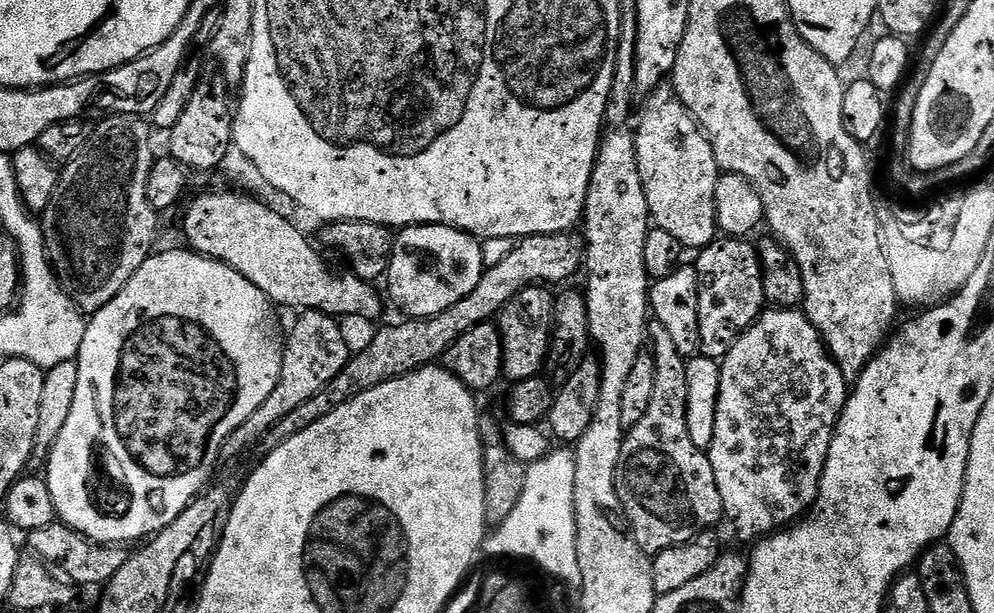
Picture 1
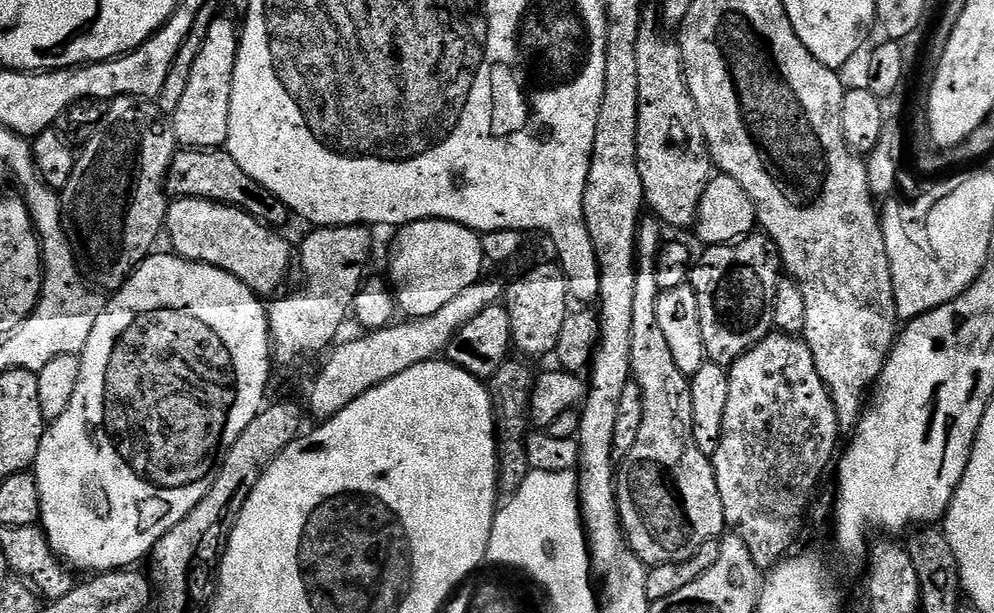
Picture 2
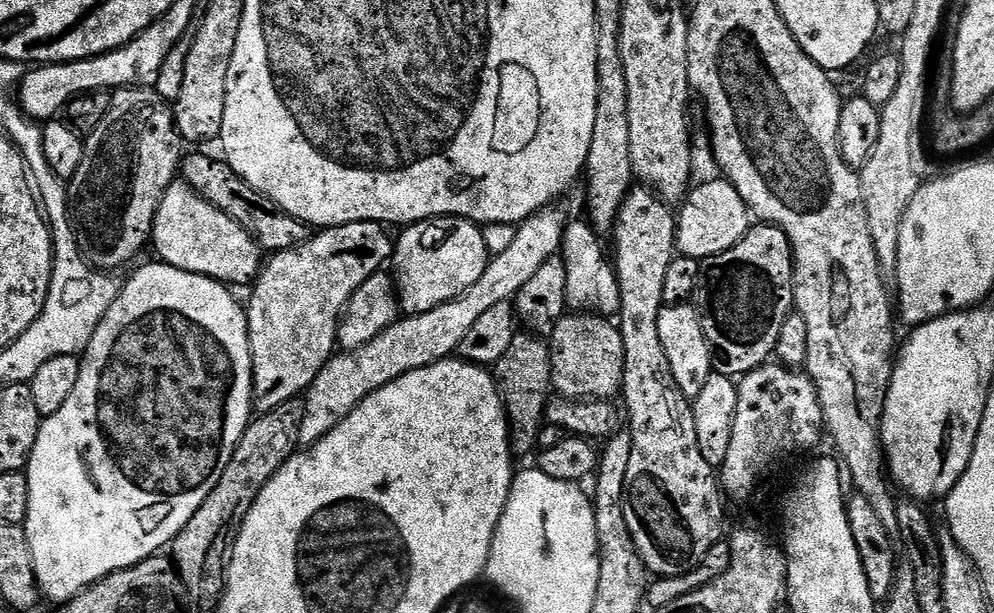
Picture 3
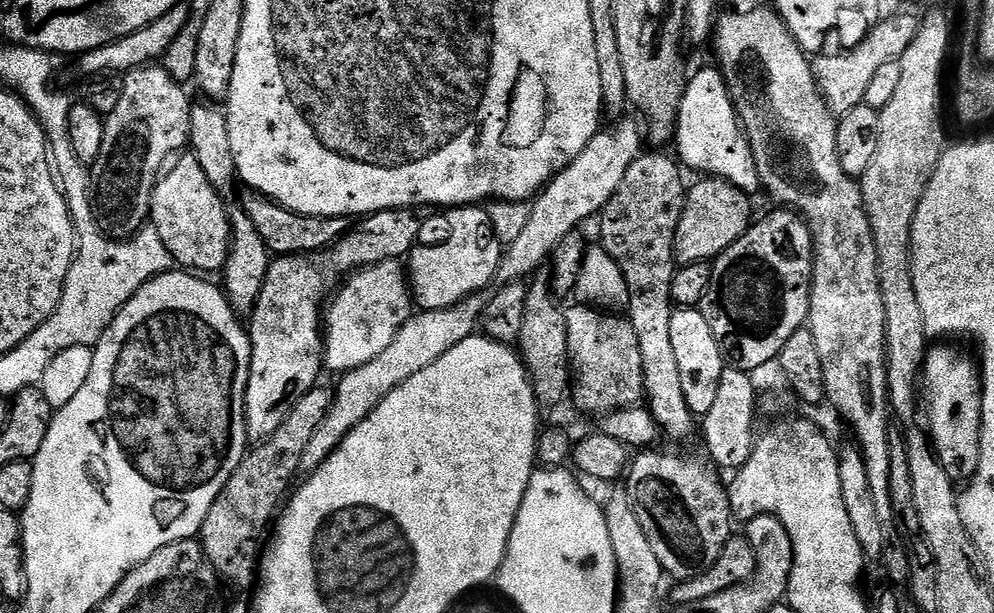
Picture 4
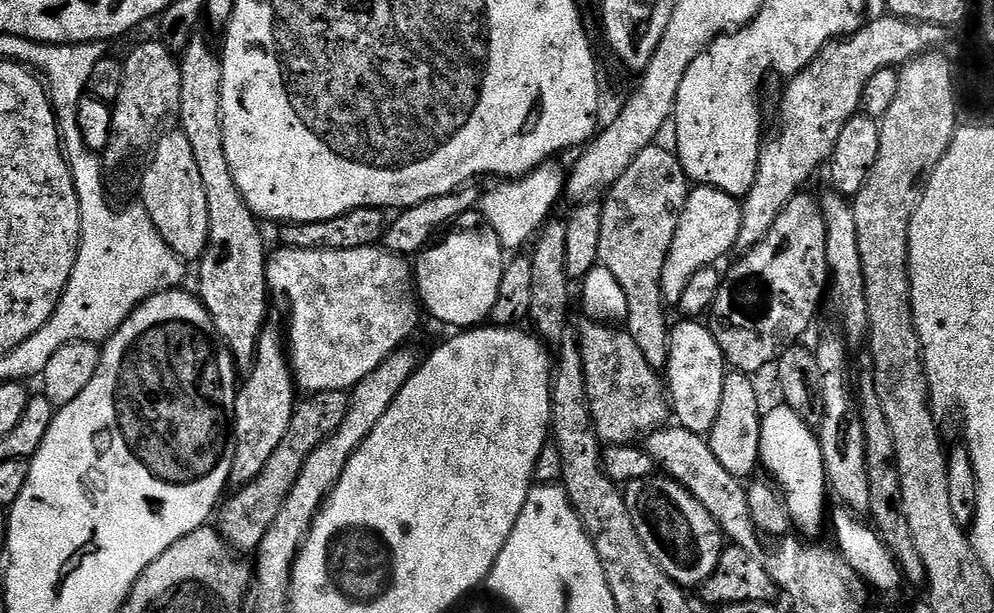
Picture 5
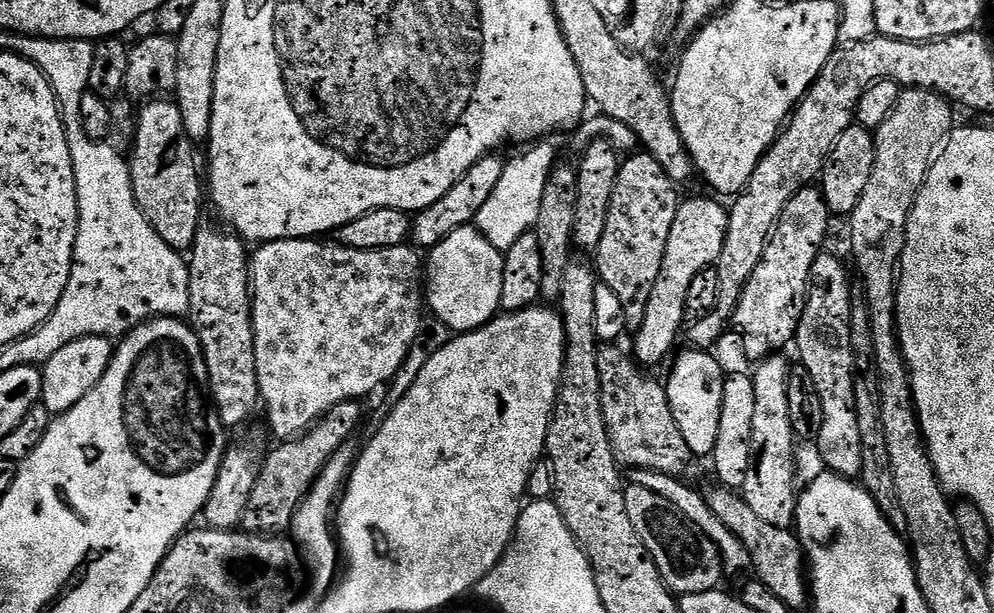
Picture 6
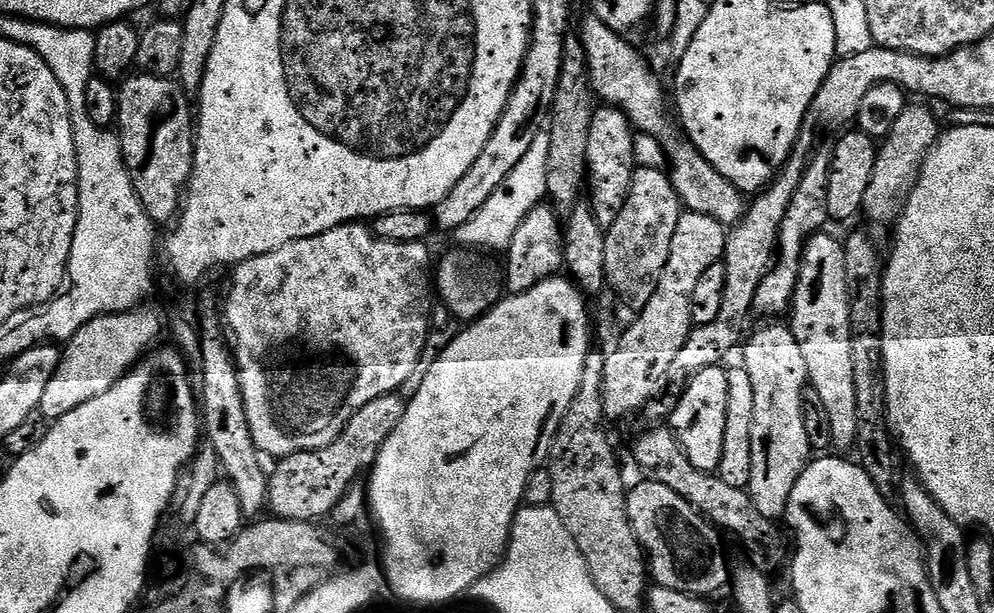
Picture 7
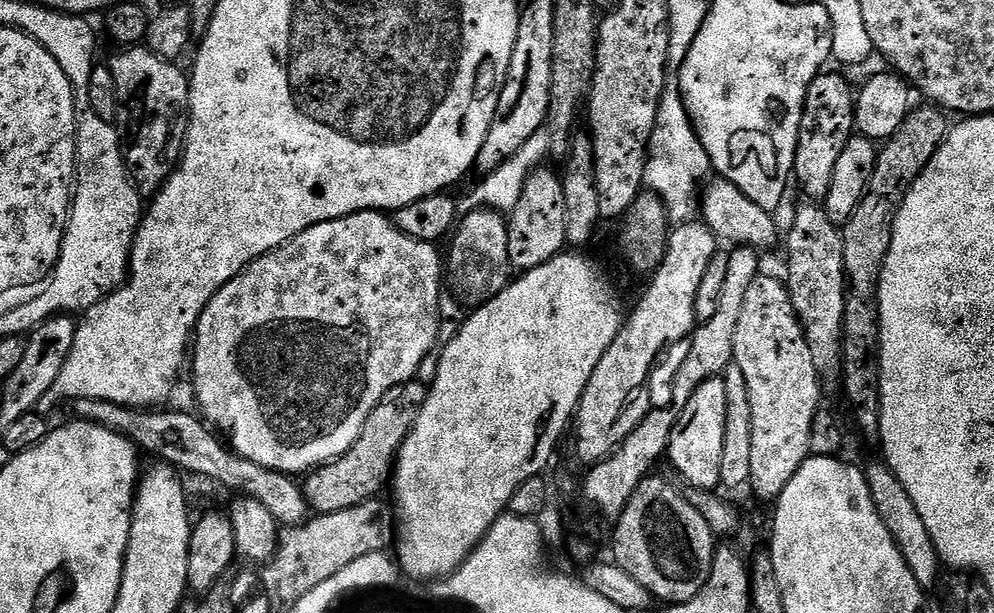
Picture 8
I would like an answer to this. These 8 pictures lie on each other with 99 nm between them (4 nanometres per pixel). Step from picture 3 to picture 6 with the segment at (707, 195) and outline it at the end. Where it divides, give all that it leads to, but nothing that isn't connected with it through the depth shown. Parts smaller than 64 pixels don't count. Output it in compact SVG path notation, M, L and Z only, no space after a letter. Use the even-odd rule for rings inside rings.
M704 196L697 200L685 199L674 218L674 226L670 226L670 242L666 242L666 258L662 258L660 277L658 282L654 282L654 290L650 290L650 298L646 302L646 318L642 318L635 333L634 356L641 365L662 363L668 351L675 346L676 339L679 336L681 339L686 324L684 311L690 282L694 282L702 270L713 267L722 254L728 229L728 208L720 205L719 199L716 200L707 200Z

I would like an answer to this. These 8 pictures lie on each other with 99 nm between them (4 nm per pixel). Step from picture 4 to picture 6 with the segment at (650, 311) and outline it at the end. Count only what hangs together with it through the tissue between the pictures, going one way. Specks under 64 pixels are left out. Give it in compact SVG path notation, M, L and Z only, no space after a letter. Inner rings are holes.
M643 150L629 155L618 170L618 178L614 186L614 194L610 198L610 214L606 218L606 230L602 234L602 242L594 249L594 267L599 283L605 288L614 290L614 295L622 301L622 314L626 314L628 328L639 329L642 318L646 318L646 302L650 298L650 290L654 290L654 282L658 282L662 270L662 258L666 258L666 242L670 242L670 226L674 226L674 218L682 203L677 185L666 174L666 170L658 164L658 158Z

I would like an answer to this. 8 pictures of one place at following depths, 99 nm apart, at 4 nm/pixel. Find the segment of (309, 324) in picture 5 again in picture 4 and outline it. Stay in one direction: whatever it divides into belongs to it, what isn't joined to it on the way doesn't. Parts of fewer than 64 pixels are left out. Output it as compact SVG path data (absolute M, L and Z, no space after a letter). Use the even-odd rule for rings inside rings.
M387 260L351 273L339 285L322 316L324 368L343 374L364 366L370 358L378 358L413 314L414 297L400 260Z

